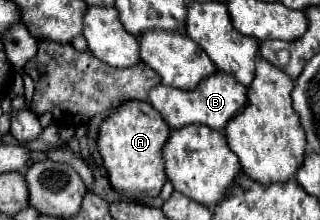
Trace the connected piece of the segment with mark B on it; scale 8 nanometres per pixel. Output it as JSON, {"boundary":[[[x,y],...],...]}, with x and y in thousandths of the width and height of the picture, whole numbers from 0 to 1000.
{"boundary":[[[666,327],[641,364],[616,382],[603,409],[566,409],[534,391],[484,391],[466,418],[472,482],[509,527],[509,545],[528,564],[528,582],[572,582],[584,564],[647,564],[659,582],[697,591],[709,555],[747,509],[747,491],[772,464],[772,400],[734,364],[734,345],[709,345],[703,327]]]}

